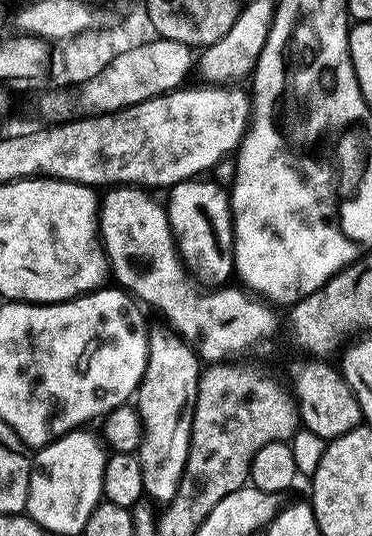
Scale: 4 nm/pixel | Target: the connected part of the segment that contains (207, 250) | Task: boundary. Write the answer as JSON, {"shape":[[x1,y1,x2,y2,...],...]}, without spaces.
{"shape":[[209,178,182,180,180,184,172,185,168,193,170,204,167,204,167,211,181,263,187,269,188,275,198,285,206,284,206,289,216,290,228,285,235,272,233,213,230,193,205,179]]}

